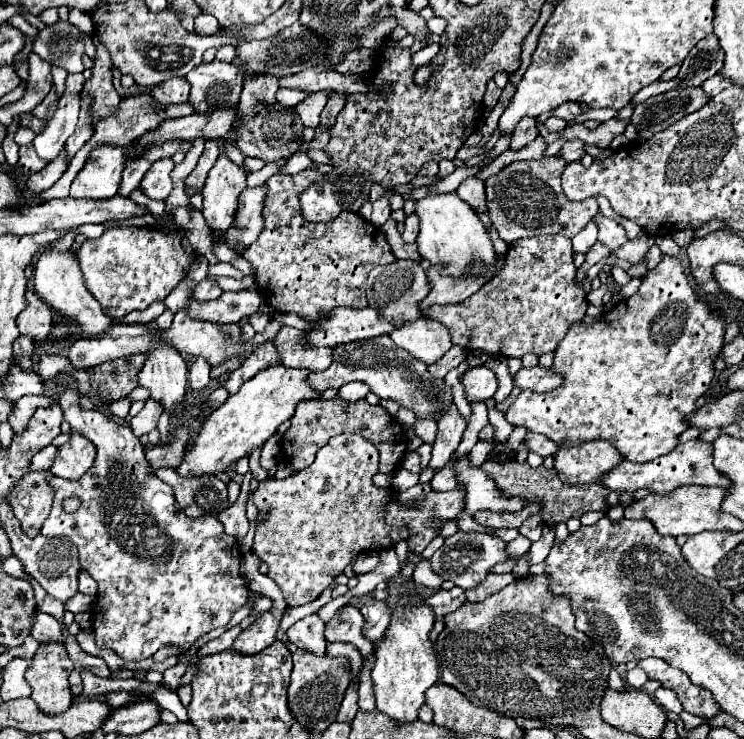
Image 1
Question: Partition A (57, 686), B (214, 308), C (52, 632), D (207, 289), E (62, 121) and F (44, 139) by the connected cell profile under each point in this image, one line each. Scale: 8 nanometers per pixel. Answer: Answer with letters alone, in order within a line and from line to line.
A
B
C
D
E F

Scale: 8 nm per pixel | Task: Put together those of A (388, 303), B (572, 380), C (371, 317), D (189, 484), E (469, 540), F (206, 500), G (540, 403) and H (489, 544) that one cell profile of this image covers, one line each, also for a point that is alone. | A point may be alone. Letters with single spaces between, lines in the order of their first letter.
A
B G
C
D F
E H

